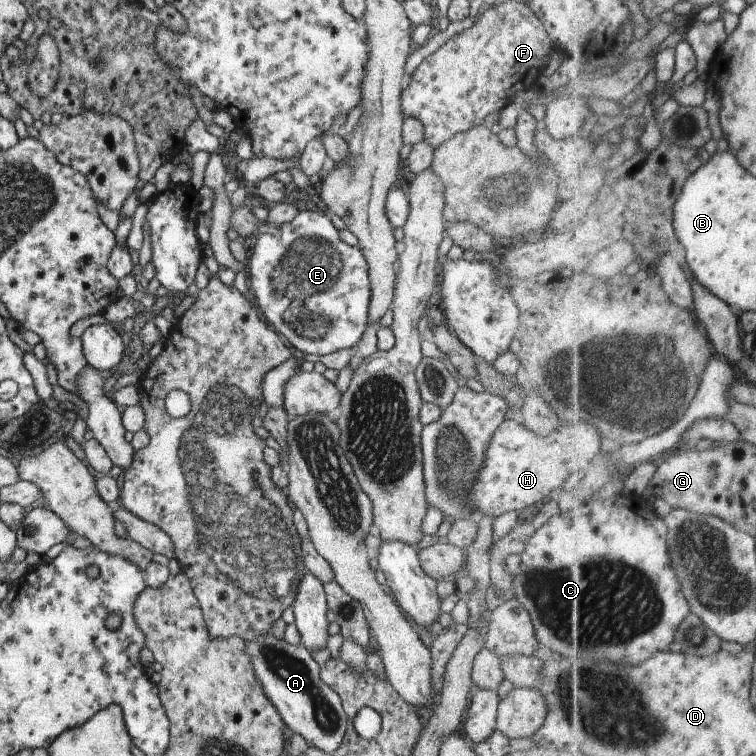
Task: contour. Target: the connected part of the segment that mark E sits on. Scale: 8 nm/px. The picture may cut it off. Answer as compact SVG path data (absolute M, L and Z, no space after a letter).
M313 210L299 211L289 222L277 226L262 221L245 263L248 290L255 299L257 312L261 312L266 323L271 324L278 335L285 336L295 350L311 356L352 348L360 342L367 326L370 297L367 262L361 250L339 239L337 231L328 214Z

